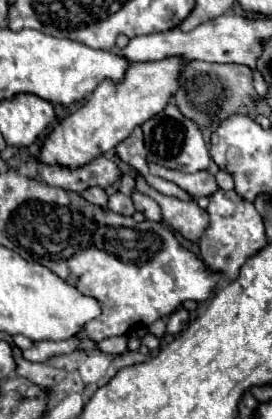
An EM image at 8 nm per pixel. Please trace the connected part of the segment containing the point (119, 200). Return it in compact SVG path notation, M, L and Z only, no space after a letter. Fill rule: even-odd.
M119 191L111 193L107 207L109 207L111 211L115 211L115 213L121 213L120 216L126 218L128 221L133 220L131 219L131 215L135 213L135 207L133 207L133 201L131 201L129 195L123 195L123 193L119 193ZM125 215L129 215L129 217L125 217Z

